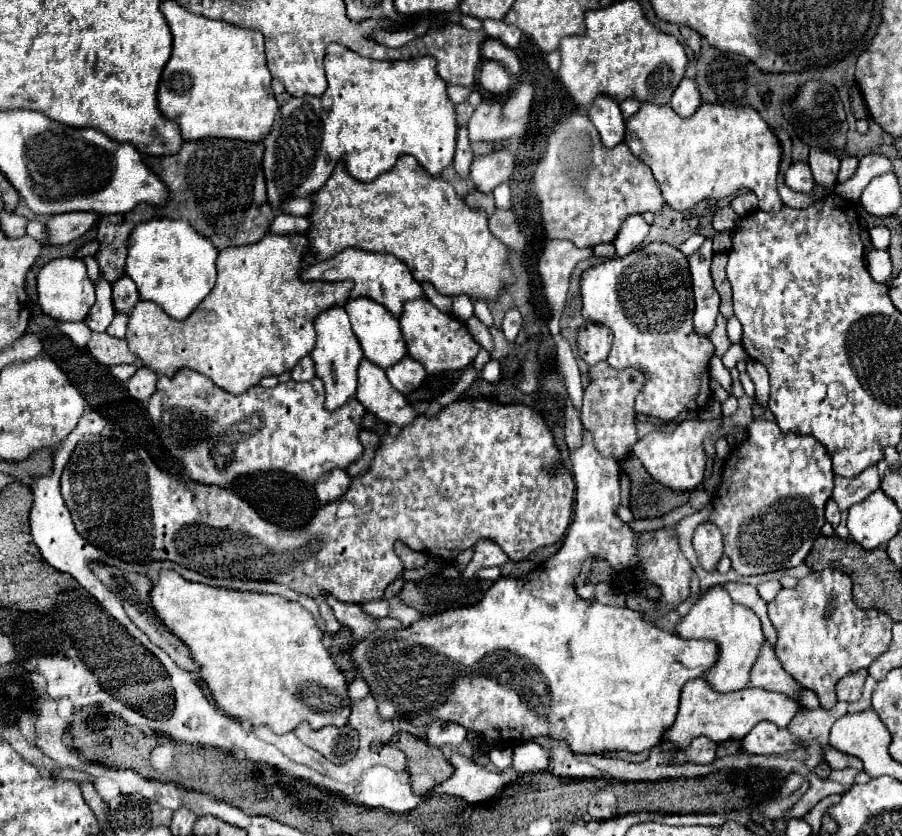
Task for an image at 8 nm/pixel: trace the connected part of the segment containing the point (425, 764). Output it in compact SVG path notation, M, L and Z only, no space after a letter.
M398 733L392 745L400 749L408 759L410 785L416 795L426 795L434 785L452 775L452 765L444 757L442 749L432 749L428 743L410 733Z

